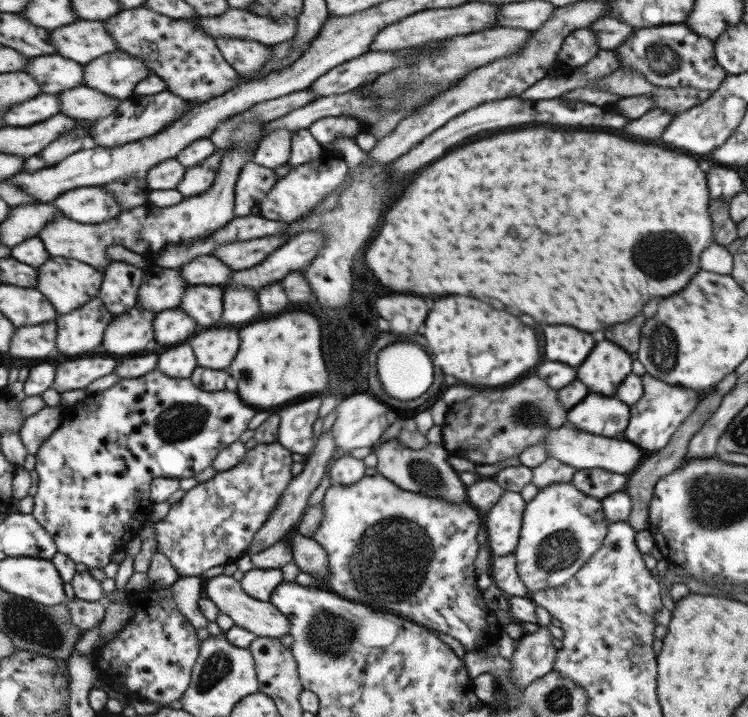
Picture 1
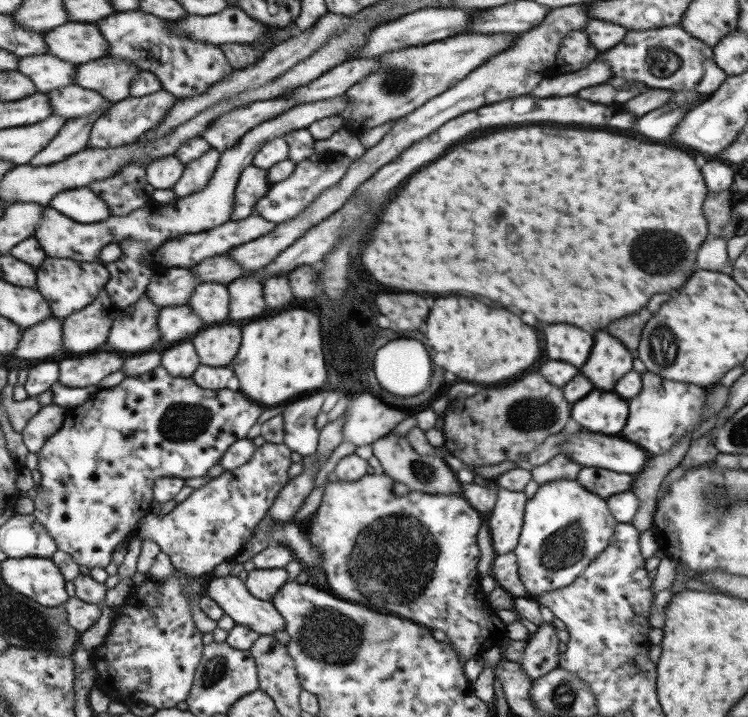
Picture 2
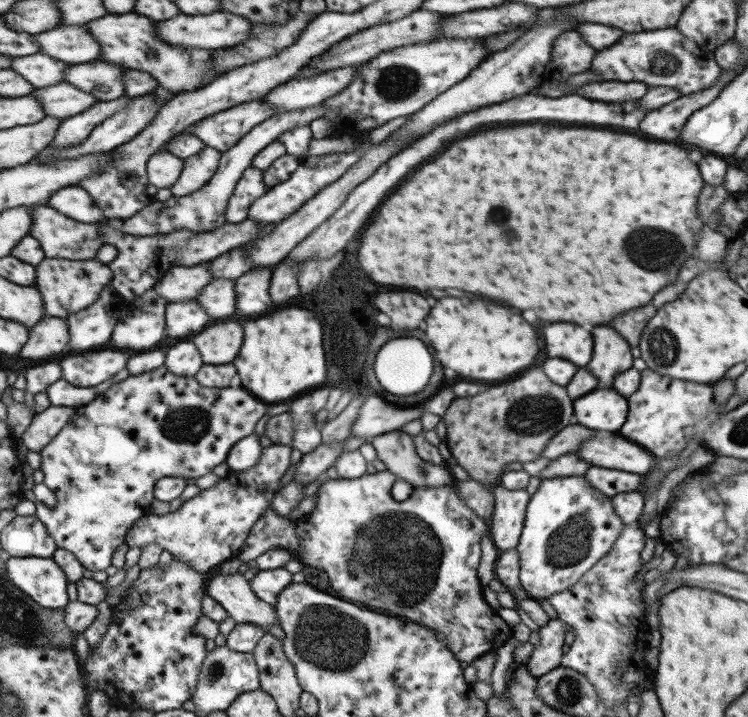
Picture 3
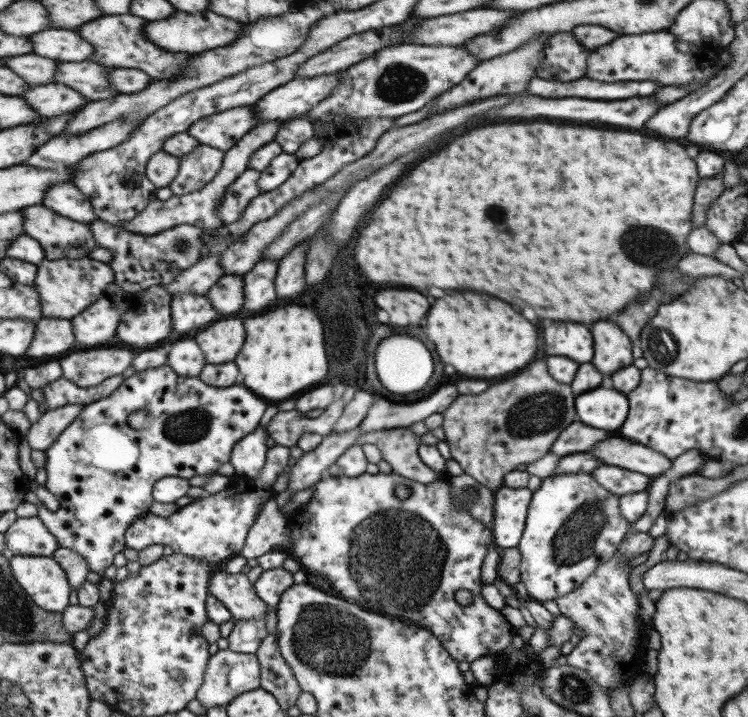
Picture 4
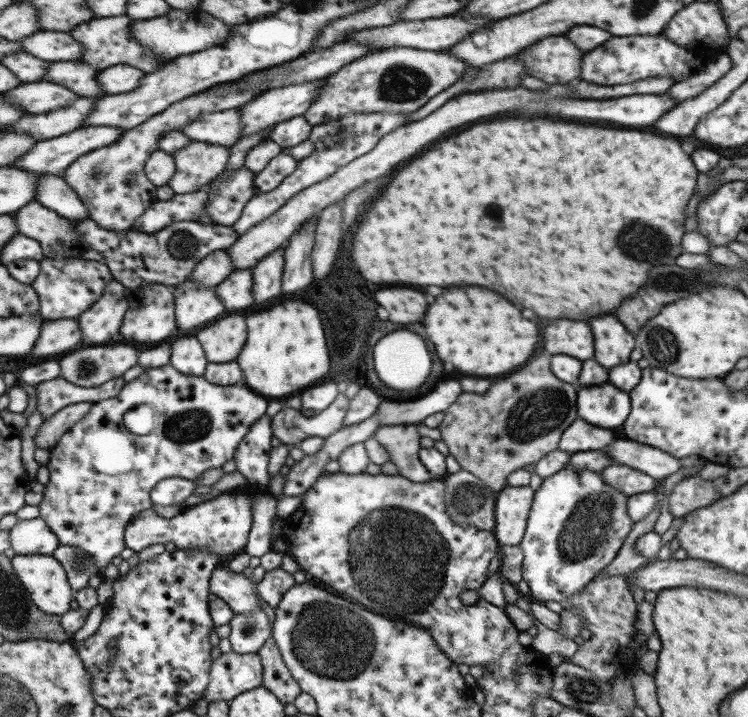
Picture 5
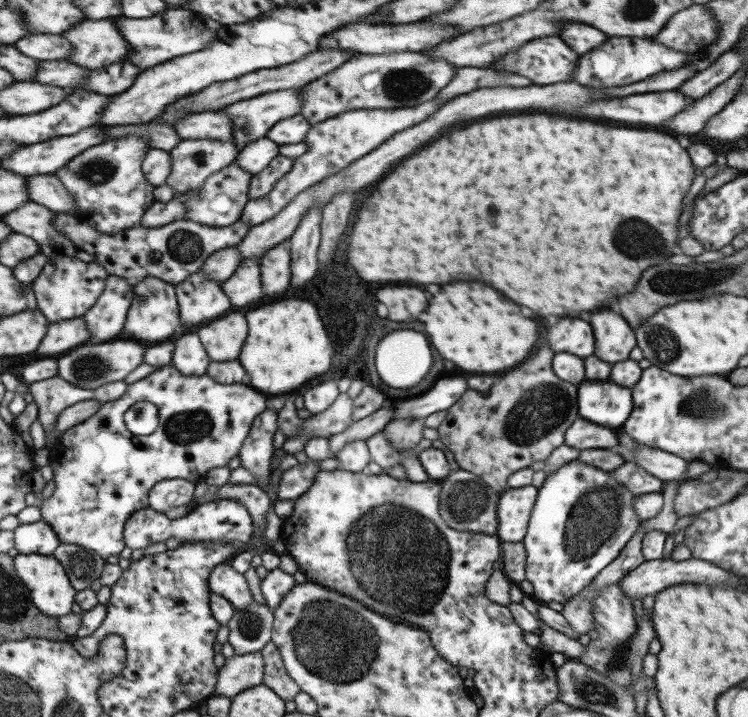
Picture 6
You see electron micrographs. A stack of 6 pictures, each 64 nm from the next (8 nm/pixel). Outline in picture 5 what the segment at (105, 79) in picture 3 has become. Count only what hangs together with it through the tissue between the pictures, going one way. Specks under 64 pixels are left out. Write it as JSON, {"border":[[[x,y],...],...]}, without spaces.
{"border":[[[53,62],[47,66],[43,80],[53,80],[53,84],[61,84],[79,96],[99,99],[105,94],[95,82],[95,72],[97,70],[81,62]]]}

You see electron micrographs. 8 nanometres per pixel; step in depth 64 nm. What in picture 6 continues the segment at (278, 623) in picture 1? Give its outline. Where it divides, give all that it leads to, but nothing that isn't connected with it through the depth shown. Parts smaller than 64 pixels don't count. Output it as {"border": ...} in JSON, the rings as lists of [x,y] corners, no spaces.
{"border":[[[221,563],[210,570],[208,589],[228,600],[234,610],[245,610],[247,604],[253,601],[245,578],[229,564]]]}

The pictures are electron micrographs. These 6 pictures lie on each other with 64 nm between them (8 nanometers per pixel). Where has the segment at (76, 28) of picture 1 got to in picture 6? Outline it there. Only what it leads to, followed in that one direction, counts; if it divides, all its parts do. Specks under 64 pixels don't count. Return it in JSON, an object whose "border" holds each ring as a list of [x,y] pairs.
{"border":[[[31,34],[25,38],[19,38],[13,44],[21,54],[35,58],[35,60],[63,60],[71,52],[71,46],[67,46],[67,40],[55,34]]]}

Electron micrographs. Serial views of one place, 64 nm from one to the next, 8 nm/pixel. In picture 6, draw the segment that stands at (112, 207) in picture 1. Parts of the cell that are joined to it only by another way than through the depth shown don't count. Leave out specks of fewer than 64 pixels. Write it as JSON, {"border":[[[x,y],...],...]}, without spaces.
{"border":[[[31,176],[27,178],[27,198],[37,202],[53,213],[67,213],[73,215],[75,211],[74,200],[61,181],[57,182],[55,176]]]}

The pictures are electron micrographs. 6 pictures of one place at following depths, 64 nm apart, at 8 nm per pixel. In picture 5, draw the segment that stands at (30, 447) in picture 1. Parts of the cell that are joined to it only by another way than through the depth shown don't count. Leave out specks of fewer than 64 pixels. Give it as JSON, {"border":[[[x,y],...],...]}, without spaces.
{"border":[[[82,402],[69,404],[52,414],[49,418],[43,418],[38,426],[37,434],[32,435],[36,448],[50,449],[57,439],[82,416],[88,413],[92,403]]]}

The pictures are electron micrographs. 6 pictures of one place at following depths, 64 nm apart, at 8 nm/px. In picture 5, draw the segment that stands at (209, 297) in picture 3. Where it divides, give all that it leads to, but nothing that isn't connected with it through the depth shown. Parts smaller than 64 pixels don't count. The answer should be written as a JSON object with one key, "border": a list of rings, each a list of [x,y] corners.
{"border":[[[252,268],[235,269],[227,279],[214,286],[215,294],[224,304],[226,314],[248,311],[252,304]]]}

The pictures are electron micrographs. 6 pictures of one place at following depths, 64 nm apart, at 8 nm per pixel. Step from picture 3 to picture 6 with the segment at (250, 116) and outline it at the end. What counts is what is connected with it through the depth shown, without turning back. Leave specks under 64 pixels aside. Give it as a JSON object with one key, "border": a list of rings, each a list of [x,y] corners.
{"border":[[[220,110],[187,113],[176,121],[172,126],[173,131],[183,140],[215,139],[232,142],[230,118]]]}

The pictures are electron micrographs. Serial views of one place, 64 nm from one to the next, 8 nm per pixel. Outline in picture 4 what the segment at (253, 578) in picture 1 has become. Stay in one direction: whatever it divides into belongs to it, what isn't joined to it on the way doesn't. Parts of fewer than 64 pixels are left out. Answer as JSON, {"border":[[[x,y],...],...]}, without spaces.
{"border":[[[281,567],[263,570],[252,584],[253,590],[268,608],[274,609],[281,593],[293,584],[291,575]]]}

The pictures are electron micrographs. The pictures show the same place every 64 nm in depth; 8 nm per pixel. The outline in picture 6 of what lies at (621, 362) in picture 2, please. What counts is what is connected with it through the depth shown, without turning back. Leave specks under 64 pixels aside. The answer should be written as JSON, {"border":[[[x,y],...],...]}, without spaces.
{"border":[[[599,310],[591,314],[591,326],[595,336],[595,356],[603,362],[612,365],[616,362],[627,360],[629,351],[636,345],[635,328],[631,328],[626,320],[611,312],[611,310]]]}

